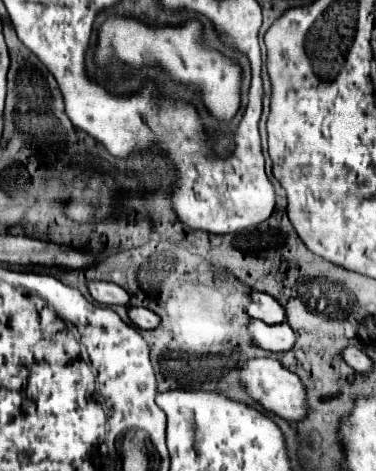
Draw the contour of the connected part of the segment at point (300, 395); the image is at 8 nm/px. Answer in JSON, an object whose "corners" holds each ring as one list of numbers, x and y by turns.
{"corners":[[261,357,261,359,249,359,249,361,241,363,239,365,239,383,251,395,251,399,261,403,261,407,269,413,275,413,289,421,301,421,307,413,303,383,299,381,299,377,295,373,287,371,277,359]]}

